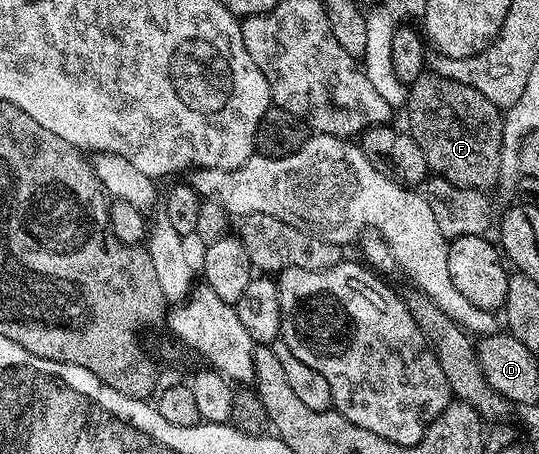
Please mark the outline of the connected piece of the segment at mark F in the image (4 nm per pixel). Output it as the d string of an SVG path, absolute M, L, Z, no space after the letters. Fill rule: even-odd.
M424 73L409 84L404 112L410 122L408 133L420 145L426 158L426 166L437 178L452 181L457 187L471 187L486 191L494 182L499 182L501 169L501 137L503 112L484 93L476 93L472 85L460 85L448 77Z

